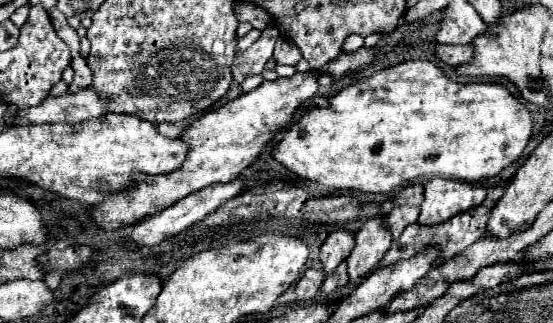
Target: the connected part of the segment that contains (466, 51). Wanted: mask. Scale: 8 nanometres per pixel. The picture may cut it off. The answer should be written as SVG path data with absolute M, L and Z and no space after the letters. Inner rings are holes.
M437 44L435 46L435 56L449 64L449 66L459 66L459 64L467 64L473 60L473 46L465 44L465 46L445 46L445 44Z

